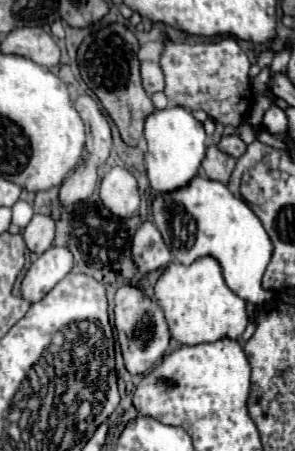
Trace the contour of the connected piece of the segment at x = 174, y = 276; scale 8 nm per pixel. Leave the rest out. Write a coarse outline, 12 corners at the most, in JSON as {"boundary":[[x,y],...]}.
{"boundary":[[216,258],[168,264],[154,290],[180,344],[236,340],[246,302]]}

